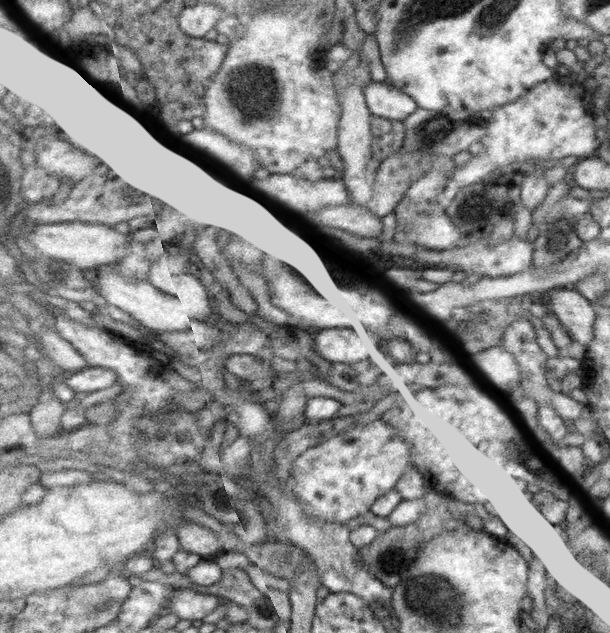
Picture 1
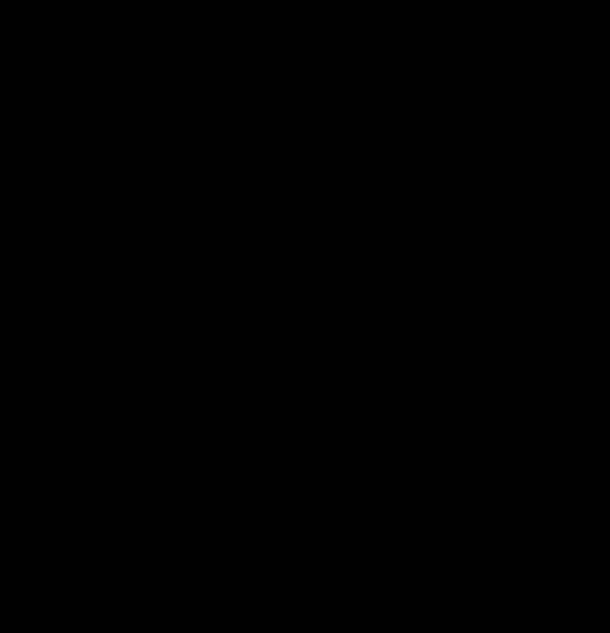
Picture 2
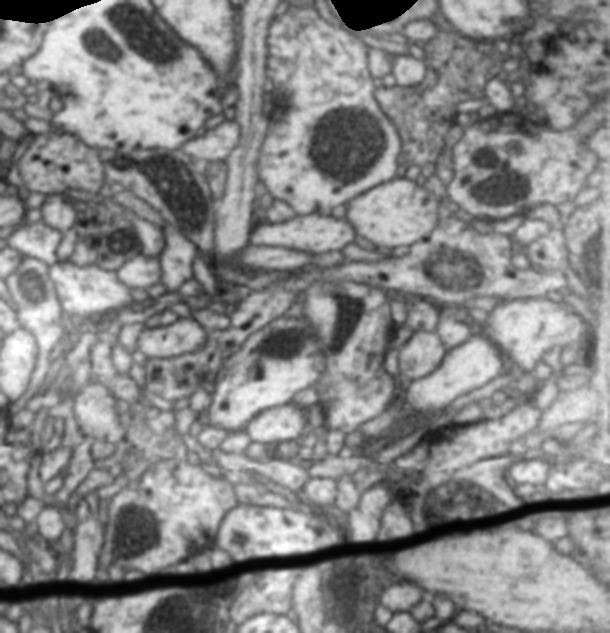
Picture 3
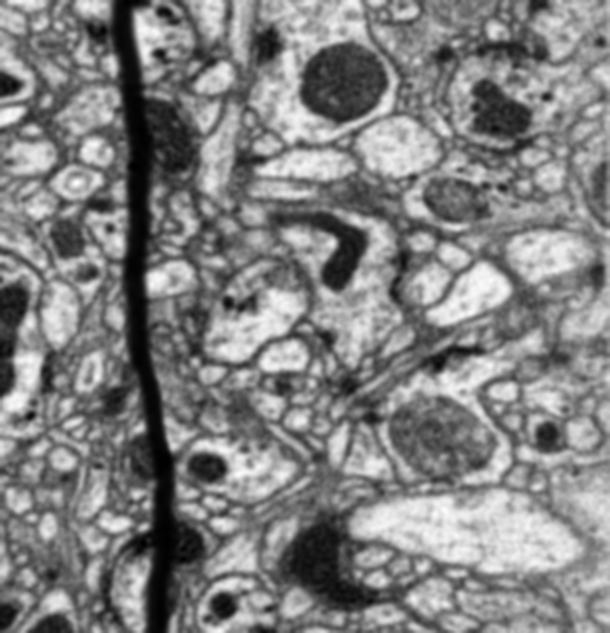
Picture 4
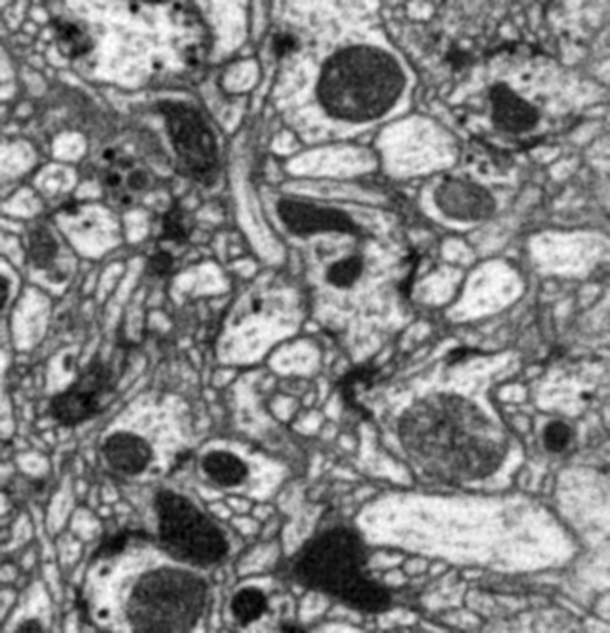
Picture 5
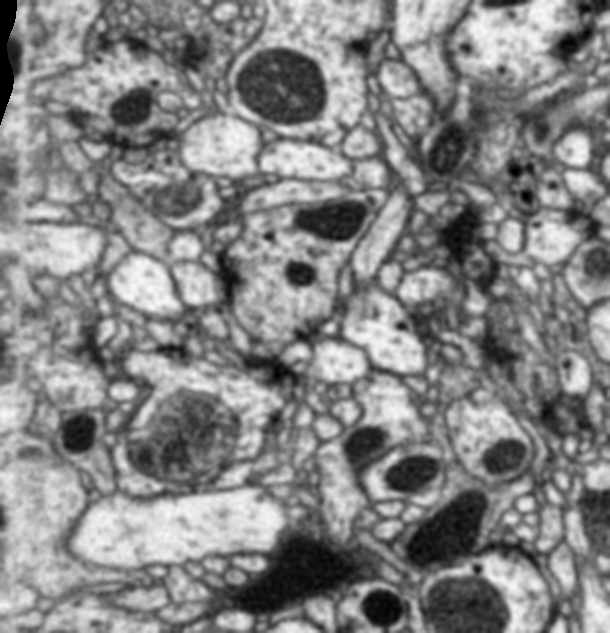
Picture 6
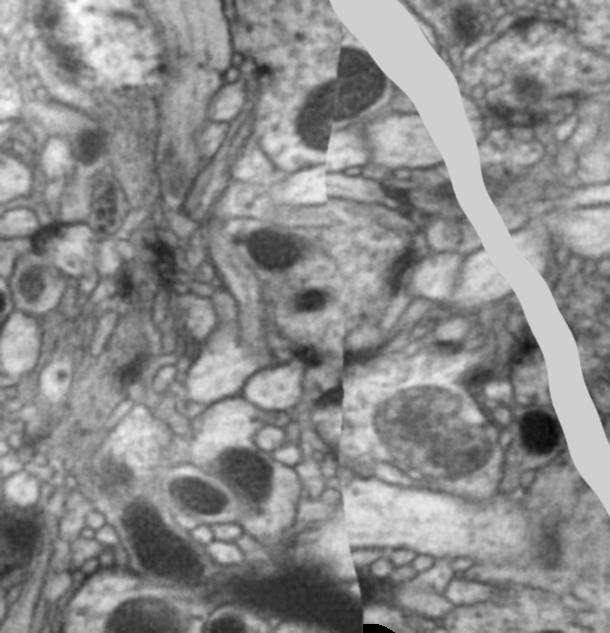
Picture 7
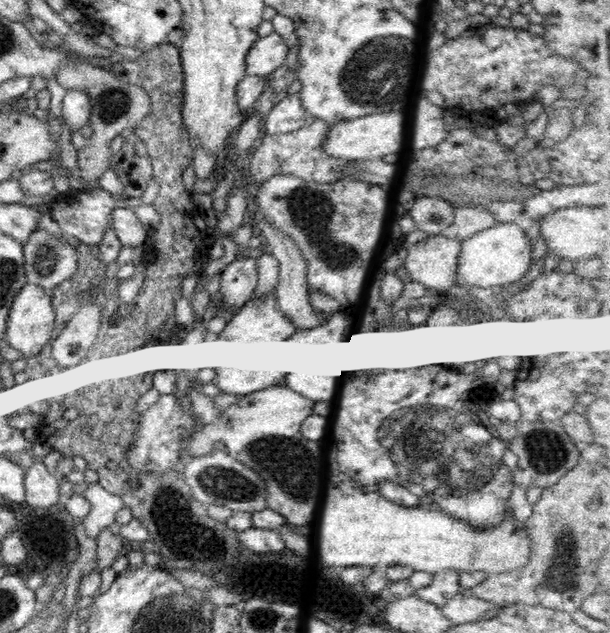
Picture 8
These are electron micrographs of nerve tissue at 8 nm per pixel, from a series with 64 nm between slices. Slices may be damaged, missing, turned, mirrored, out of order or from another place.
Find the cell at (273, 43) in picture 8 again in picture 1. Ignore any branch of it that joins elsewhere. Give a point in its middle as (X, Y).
(383, 101)

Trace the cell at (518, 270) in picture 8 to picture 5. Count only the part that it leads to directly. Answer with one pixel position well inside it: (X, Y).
(493, 286)

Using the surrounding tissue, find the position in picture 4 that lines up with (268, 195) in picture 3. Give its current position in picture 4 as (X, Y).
(259, 131)

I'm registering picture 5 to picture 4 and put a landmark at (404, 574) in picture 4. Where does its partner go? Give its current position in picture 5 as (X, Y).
(419, 574)

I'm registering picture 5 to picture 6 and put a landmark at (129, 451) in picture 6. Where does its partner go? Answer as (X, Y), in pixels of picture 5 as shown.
(505, 454)

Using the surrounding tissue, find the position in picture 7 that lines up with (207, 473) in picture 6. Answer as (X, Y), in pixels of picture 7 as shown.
(409, 468)

